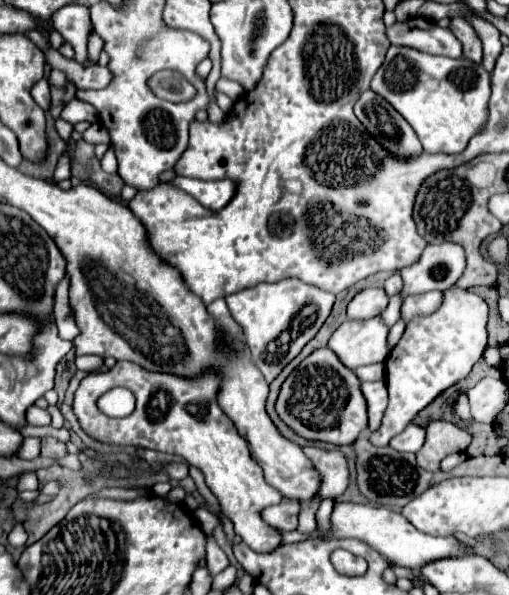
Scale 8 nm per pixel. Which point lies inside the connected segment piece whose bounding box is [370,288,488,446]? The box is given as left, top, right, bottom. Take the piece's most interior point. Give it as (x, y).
(435, 351)

